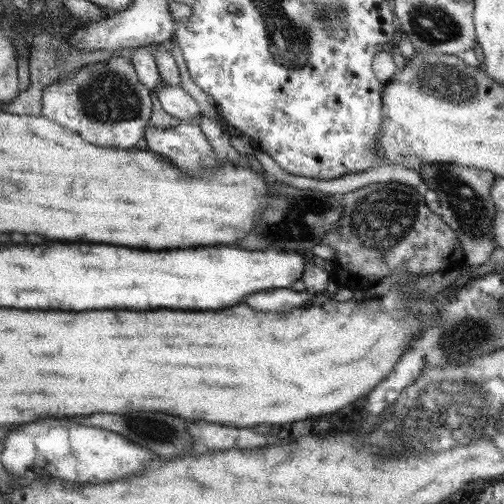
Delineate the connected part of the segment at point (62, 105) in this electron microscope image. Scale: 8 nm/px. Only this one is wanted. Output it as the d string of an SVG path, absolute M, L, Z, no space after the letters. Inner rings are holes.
M112 54L105 61L83 66L77 69L71 78L64 79L64 82L58 82L58 84L50 84L41 90L41 115L58 122L60 126L69 131L75 131L87 143L108 146L114 150L134 149L134 144L144 138L144 130L147 130L146 124L148 124L152 106L154 106L152 92L140 82L139 74L136 73L136 66L131 61L131 57L117 54Z

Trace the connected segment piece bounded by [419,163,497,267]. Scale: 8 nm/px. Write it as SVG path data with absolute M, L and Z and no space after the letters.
M432 163L421 166L419 175L426 186L439 196L438 212L456 230L465 252L465 266L478 267L484 264L497 248L491 233L497 210L491 197L491 184L496 178L495 174L476 167L465 167L459 163Z

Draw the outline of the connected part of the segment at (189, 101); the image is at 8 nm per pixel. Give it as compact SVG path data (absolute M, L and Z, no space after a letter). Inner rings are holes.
M164 86L157 89L157 97L159 98L162 108L183 122L189 122L192 118L201 115L198 103L190 94L188 94L180 86Z

